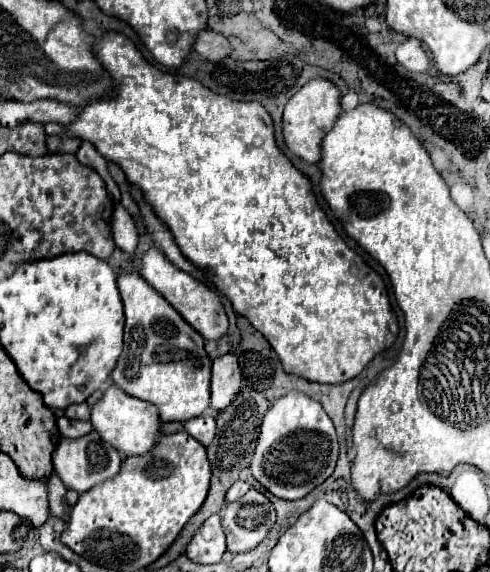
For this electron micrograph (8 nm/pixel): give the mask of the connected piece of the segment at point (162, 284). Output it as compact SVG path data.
M150 246L150 250L140 254L140 270L138 274L156 290L160 292L180 314L182 318L196 328L206 340L218 340L226 330L228 330L228 316L224 310L224 304L220 302L220 296L214 288L210 288L208 284L196 280L192 274L182 272L180 268L176 268L166 256L164 252L156 246Z

